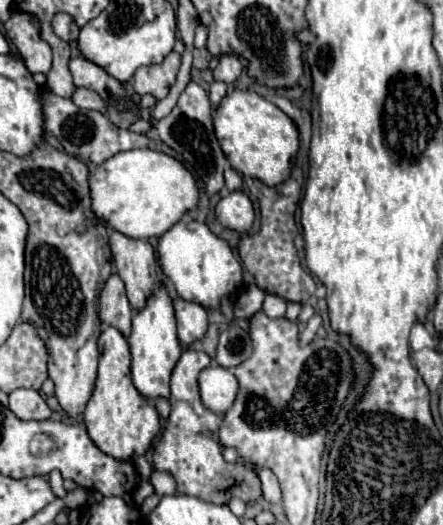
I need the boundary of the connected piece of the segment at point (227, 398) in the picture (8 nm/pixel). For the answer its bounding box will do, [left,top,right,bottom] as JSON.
[198,366,238,414]

